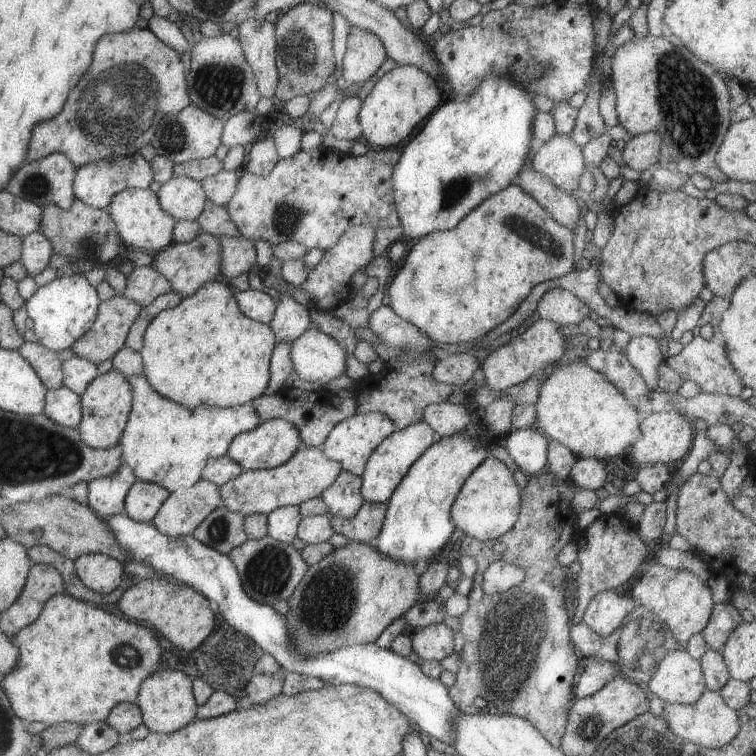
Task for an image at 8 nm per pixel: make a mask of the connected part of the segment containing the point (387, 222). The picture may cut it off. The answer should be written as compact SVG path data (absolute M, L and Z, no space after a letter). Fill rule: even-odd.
M321 145L310 151L303 147L293 156L278 159L267 176L257 176L244 171L238 178L233 196L224 207L240 236L252 242L267 241L276 245L293 241L303 243L308 249L327 250L350 226L367 225L374 229L386 229L399 225L390 177L399 155L399 150L392 147L370 148L358 157Z

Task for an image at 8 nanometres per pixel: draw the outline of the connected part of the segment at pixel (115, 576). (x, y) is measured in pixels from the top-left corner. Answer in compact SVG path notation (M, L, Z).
M82 554L74 560L74 565L79 580L100 595L115 590L123 576L124 565L104 554Z

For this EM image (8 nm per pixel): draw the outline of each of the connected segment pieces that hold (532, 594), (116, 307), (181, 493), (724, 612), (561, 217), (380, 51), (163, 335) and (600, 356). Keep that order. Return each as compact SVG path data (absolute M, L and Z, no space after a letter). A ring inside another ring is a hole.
M549 471L527 477L525 486L520 489L521 504L517 520L507 532L488 541L478 541L465 535L459 544L460 554L471 556L477 562L477 572L472 576L472 588L466 595L465 612L457 617L457 626L461 629L459 632L463 638L463 646L457 653L461 658L461 664L454 674L454 683L448 688L448 695L456 708L465 714L483 711L484 707L485 710L496 714L511 713L524 718L550 745L559 749L567 724L568 708L575 700L572 688L580 669L580 655L572 645L568 633L571 618L565 578L569 572L566 567L559 564L557 555L571 541L571 536L575 532L576 513L570 502L573 492L581 488L569 478L556 479ZM495 560L504 560L523 568L525 576L517 586L499 594L488 595L482 589L481 574L487 568L487 564Z
M116 294L114 298L104 300L98 304L97 314L91 328L71 343L71 350L75 356L84 358L94 365L103 360L109 360L124 346L128 330L139 314L141 307L123 295Z
M200 478L189 488L171 491L151 521L164 535L191 535L193 529L221 504L219 487Z
M713 603L709 620L701 629L707 646L717 652L723 650L729 633L742 621L740 612L731 603Z
M531 153L524 160L517 174L519 186L543 208L546 208L556 223L573 229L582 215L575 203L575 198L571 193L558 189L549 179L546 179L545 175L535 172L530 165L530 160Z
M350 26L342 58L342 77L348 85L363 82L371 78L386 55L383 43L375 34Z
M212 280L204 282L191 296L182 298L173 308L159 311L144 330L143 346L138 353L147 382L167 400L191 409L199 405L224 409L250 403L264 393L270 377L274 340L268 323L247 318L239 310L231 290L225 284Z
M615 348L608 351L591 351L585 362L593 370L603 374L630 402L633 403L637 398L649 394L650 390L638 370L629 364L624 353L616 351Z

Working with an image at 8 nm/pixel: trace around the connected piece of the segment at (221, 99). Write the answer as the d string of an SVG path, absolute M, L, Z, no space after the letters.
M219 34L202 37L192 44L186 89L191 103L224 123L230 116L241 111L255 111L260 94L251 67L245 60L240 42L231 35Z

